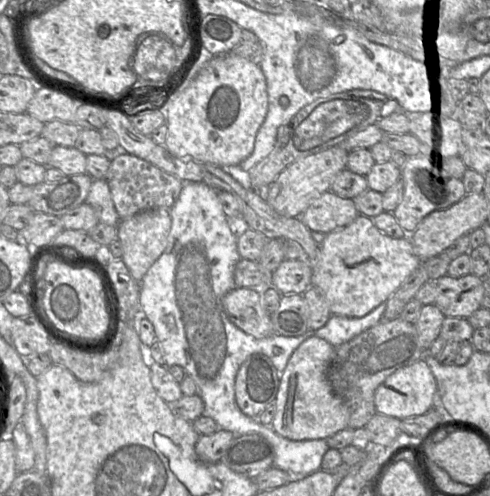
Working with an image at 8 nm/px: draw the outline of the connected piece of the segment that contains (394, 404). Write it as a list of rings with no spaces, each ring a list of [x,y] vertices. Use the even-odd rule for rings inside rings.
[[[420,358],[389,375],[375,390],[376,412],[398,419],[417,416],[437,405],[437,380],[429,365]]]

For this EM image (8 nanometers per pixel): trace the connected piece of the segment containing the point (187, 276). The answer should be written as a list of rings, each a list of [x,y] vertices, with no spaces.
[[[201,182],[184,184],[178,199],[170,208],[170,216],[171,228],[167,247],[140,282],[141,315],[153,324],[156,340],[160,342],[163,350],[162,365],[168,368],[178,365],[185,370],[187,376],[195,382],[196,394],[203,400],[203,416],[212,418],[220,430],[230,431],[236,436],[259,434],[266,438],[274,448],[273,467],[305,476],[320,470],[323,455],[329,449],[325,439],[290,440],[277,434],[271,425],[264,425],[245,415],[235,399],[236,374],[240,365],[250,355],[260,353],[271,359],[281,377],[293,352],[308,338],[315,335],[337,347],[383,321],[386,301],[360,318],[332,315],[323,327],[316,331],[307,331],[300,336],[272,334],[265,338],[255,338],[235,326],[222,306],[223,297],[236,288],[234,270],[241,257],[237,249],[237,236],[229,228],[227,216],[218,199],[218,191]]]

